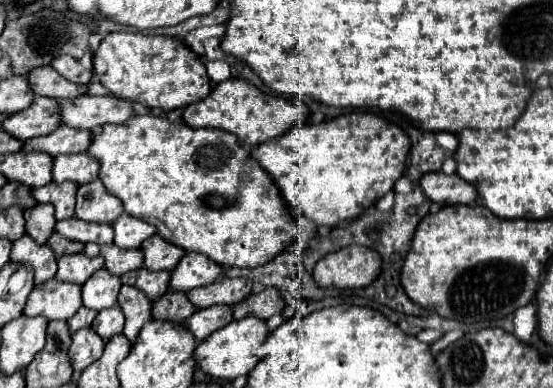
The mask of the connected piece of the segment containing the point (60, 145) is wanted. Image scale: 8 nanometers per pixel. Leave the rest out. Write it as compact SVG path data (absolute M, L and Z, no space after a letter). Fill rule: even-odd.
M61 125L49 135L41 135L35 139L25 141L25 151L45 151L51 157L57 157L61 153L85 153L91 145L91 131L87 129L73 129L67 125Z

